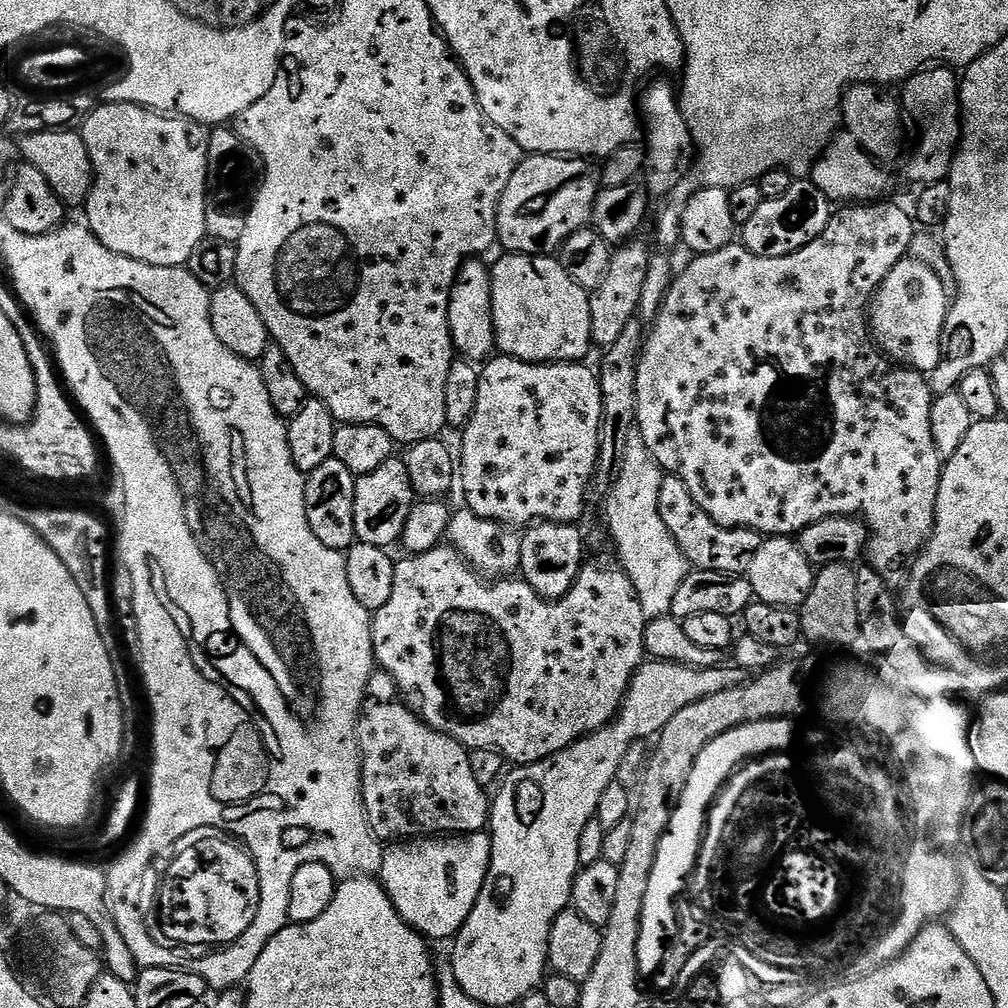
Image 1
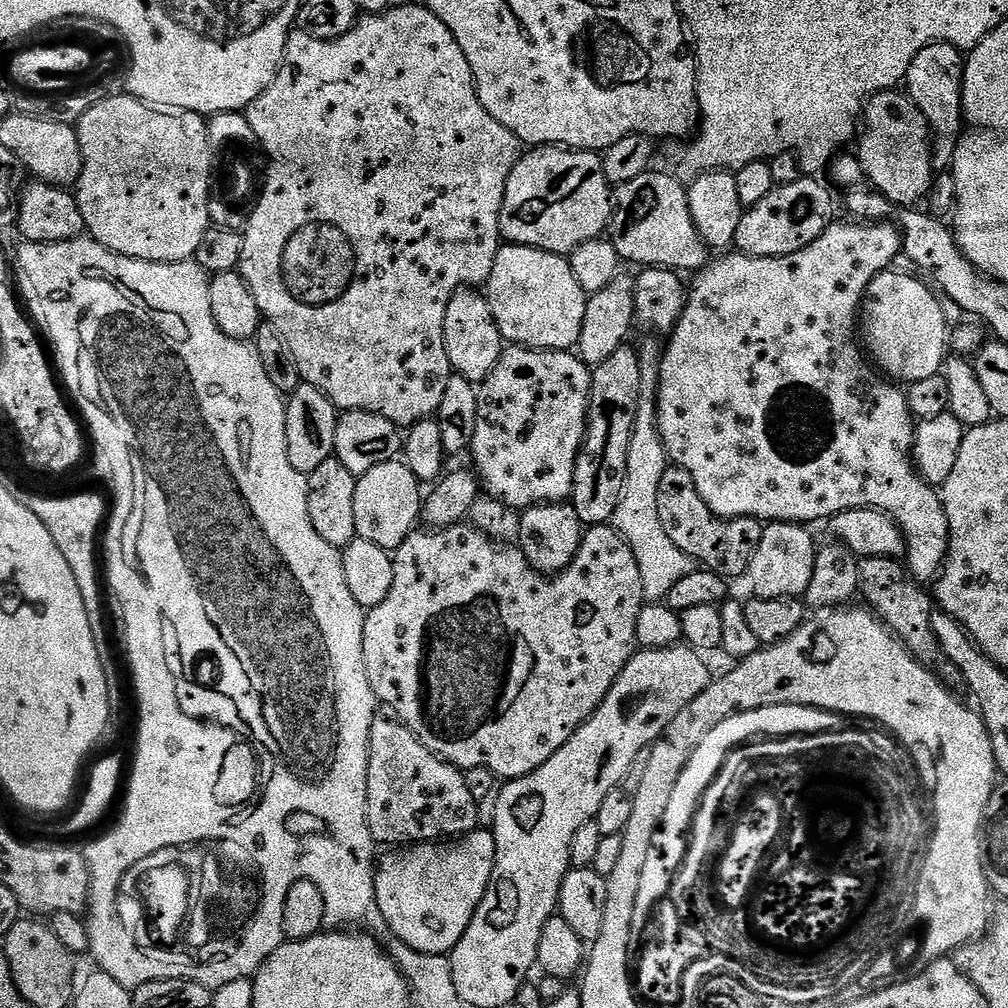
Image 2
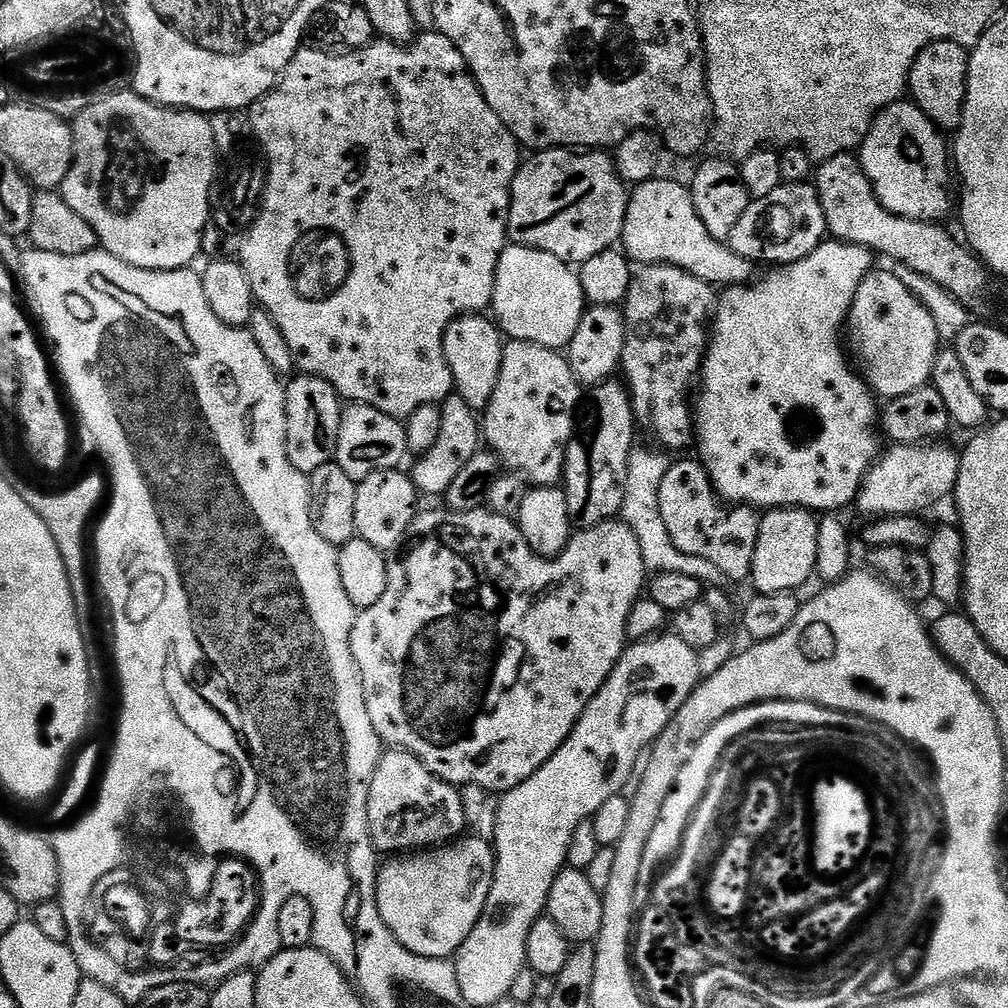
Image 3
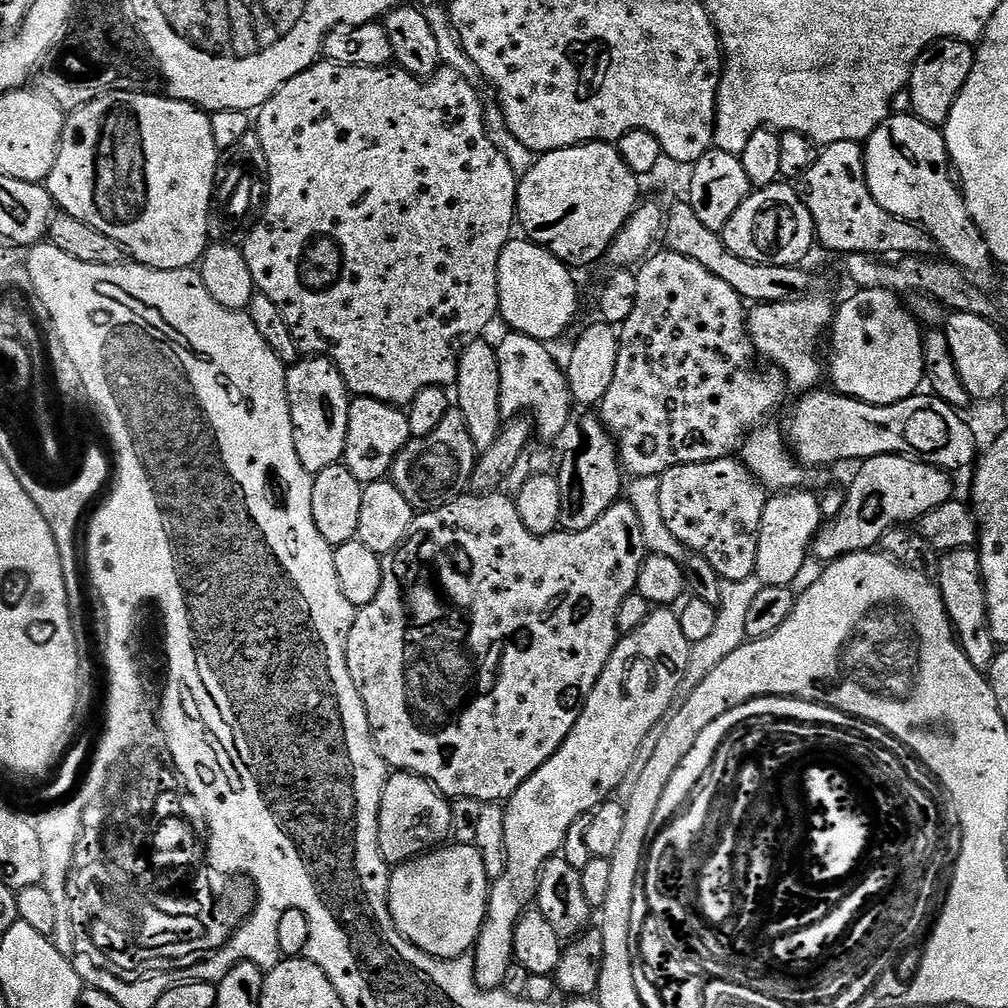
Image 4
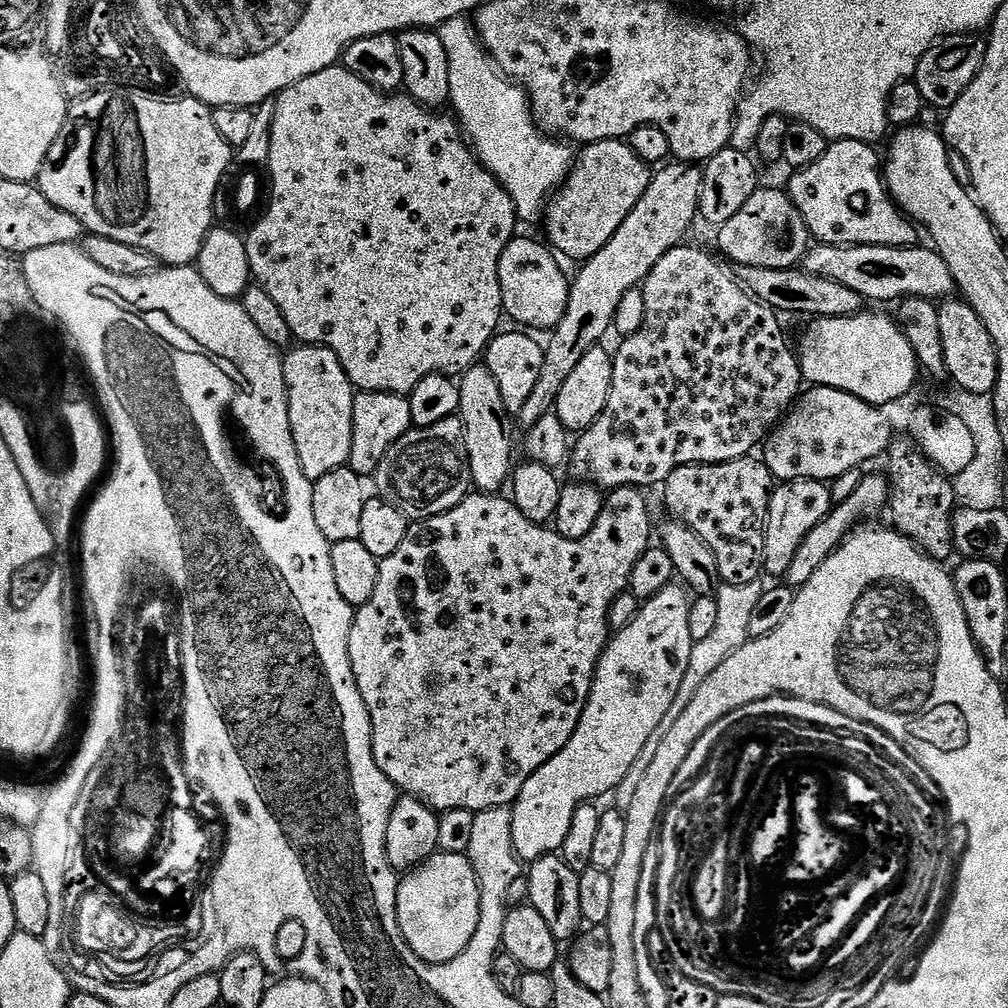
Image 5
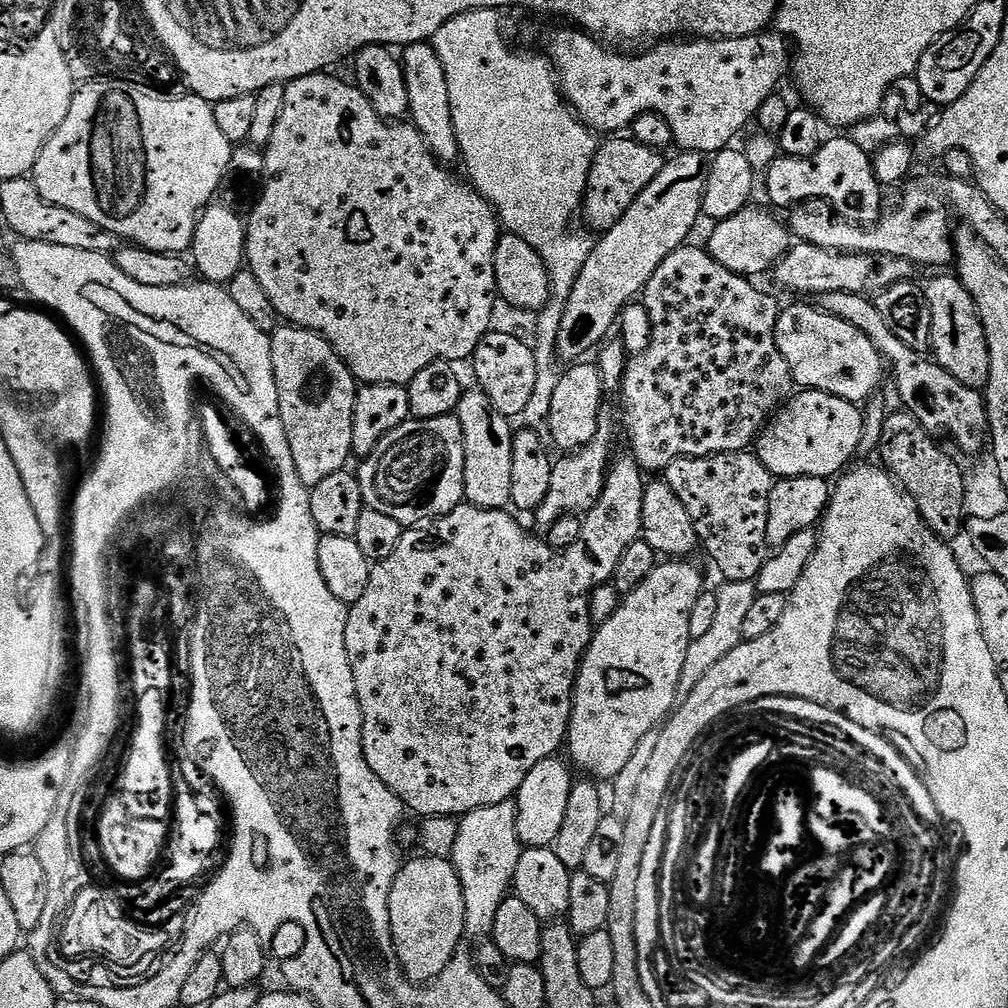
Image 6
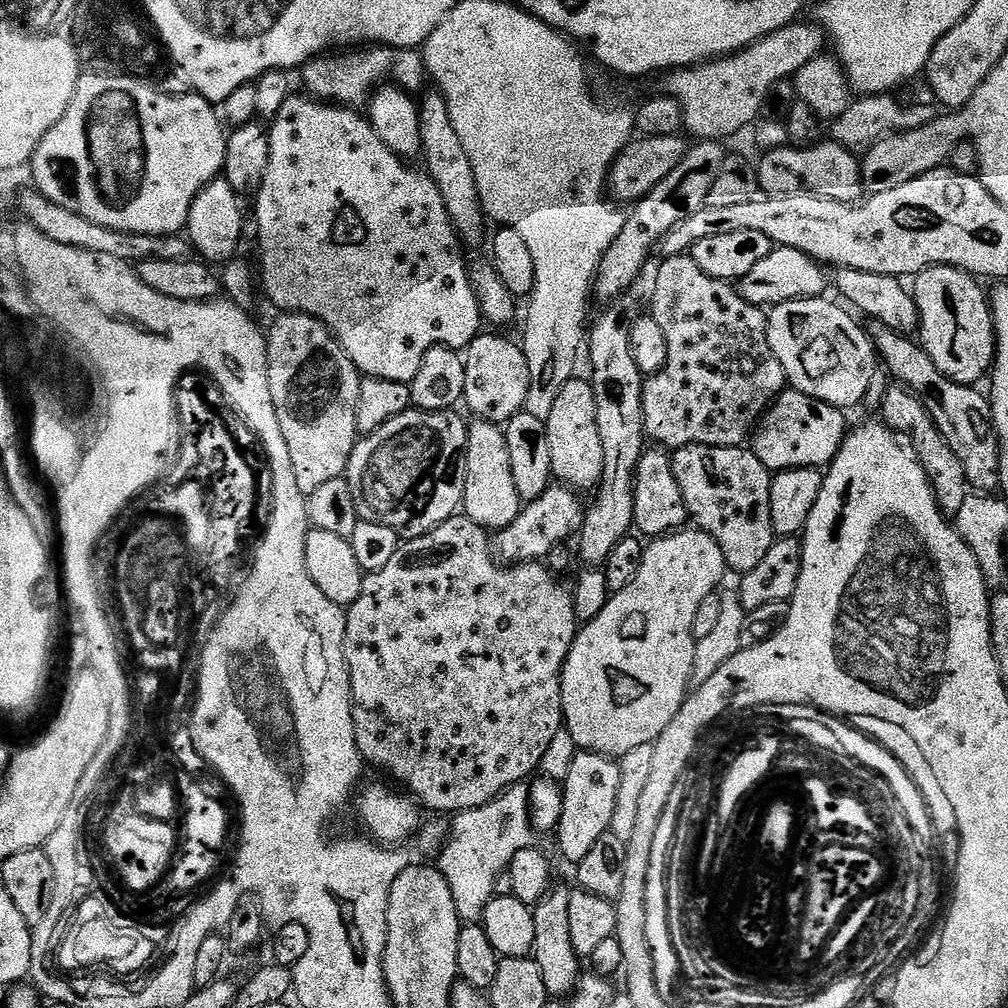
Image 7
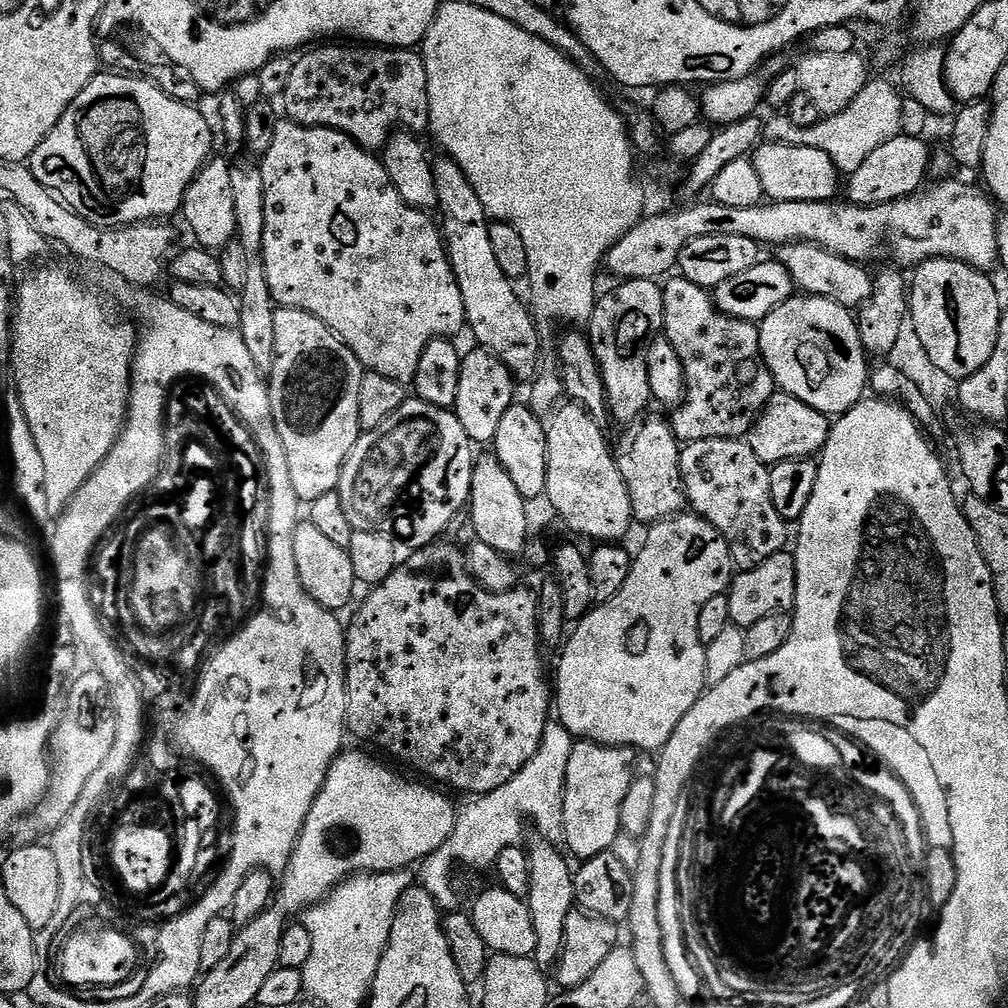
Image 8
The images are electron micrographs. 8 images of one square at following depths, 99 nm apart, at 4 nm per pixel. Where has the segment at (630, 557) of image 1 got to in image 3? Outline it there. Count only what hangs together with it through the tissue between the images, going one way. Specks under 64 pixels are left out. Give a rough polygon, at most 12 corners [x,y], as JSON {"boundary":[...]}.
{"boundary":[[633,447],[620,516],[649,573],[725,583],[722,570],[682,554],[658,506],[669,453]]}

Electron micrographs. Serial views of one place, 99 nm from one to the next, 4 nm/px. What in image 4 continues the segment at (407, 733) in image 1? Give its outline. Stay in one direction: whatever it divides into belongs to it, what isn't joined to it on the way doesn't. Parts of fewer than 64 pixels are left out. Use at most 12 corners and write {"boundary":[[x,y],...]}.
{"boundary":[[413,772],[382,790],[378,846],[404,864],[450,836],[449,797]]}

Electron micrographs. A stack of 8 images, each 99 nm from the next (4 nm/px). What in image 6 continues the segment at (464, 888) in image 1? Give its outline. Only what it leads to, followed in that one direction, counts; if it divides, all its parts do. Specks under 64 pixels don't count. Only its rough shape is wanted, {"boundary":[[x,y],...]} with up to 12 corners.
{"boundary":[[423,854],[390,890],[396,956],[439,978],[469,919],[461,873]]}

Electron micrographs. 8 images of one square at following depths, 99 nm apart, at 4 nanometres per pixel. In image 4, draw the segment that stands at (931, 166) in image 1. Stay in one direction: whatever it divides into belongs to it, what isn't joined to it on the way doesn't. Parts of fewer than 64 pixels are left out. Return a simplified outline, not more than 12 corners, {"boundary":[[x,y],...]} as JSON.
{"boundary":[[937,40],[906,89],[919,120],[946,123],[975,61],[964,40]]}

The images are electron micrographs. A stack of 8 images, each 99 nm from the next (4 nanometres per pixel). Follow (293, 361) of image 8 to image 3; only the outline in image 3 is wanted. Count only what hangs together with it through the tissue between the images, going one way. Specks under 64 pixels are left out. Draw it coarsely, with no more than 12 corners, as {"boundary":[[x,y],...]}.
{"boundary":[[300,374],[287,385],[286,450],[305,474],[333,463],[342,397]]}

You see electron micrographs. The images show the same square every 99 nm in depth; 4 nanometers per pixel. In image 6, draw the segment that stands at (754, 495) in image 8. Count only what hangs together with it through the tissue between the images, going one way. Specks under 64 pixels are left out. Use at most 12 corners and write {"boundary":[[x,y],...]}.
{"boundary":[[751,451],[662,473],[725,581],[770,555],[774,477]]}

